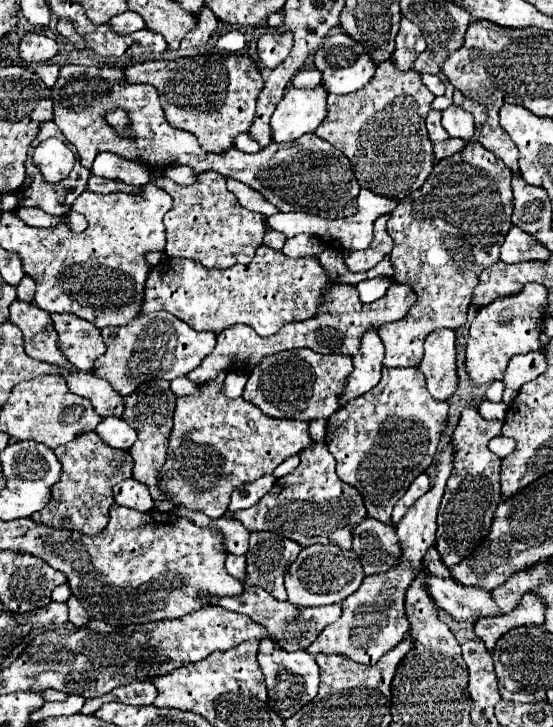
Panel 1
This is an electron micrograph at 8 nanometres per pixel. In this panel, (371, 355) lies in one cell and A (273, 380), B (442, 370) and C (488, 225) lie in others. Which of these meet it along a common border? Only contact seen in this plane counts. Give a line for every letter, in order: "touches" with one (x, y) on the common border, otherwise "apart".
A: touches (346, 382)
B: apart
C: touches (383, 345)

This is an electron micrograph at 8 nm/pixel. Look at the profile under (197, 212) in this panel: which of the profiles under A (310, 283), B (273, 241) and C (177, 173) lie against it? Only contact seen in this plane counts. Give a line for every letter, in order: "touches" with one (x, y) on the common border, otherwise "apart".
A: touches (213, 267)
B: touches (263, 229)
C: touches (178, 182)

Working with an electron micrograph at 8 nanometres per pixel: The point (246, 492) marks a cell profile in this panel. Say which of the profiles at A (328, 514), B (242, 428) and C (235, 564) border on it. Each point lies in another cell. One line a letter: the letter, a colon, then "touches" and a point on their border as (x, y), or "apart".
A: touches (256, 502)
B: touches (242, 484)
C: apart

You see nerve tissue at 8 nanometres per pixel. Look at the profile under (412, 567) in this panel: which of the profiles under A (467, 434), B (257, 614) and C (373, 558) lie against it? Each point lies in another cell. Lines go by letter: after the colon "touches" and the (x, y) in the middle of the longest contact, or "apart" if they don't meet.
A: touches (444, 492)
B: touches (326, 626)
C: touches (399, 555)

